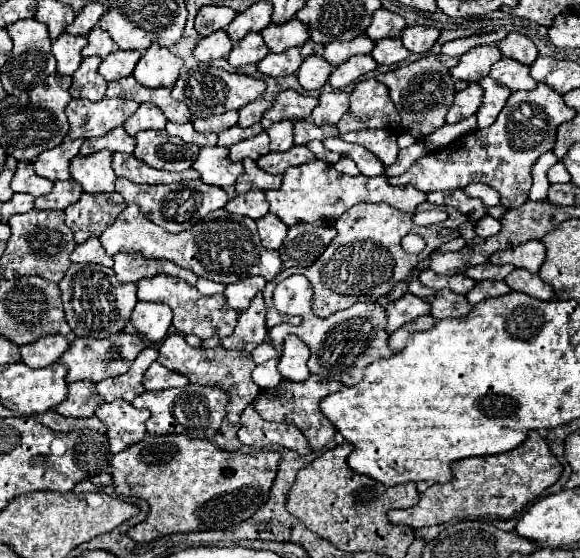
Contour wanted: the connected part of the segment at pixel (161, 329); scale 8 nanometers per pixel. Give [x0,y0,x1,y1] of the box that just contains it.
[130,302,172,342]

